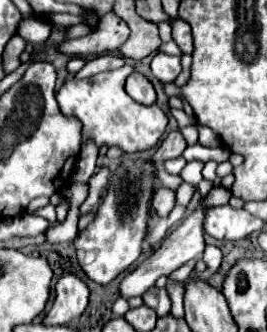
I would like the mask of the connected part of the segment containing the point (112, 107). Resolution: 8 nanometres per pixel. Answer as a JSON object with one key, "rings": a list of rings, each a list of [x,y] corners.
{"rings":[[[127,64],[125,68],[101,72],[87,80],[73,78],[61,86],[61,90],[57,92],[59,108],[65,116],[75,116],[83,124],[83,130],[81,130],[83,144],[93,142],[97,148],[117,146],[127,154],[145,152],[159,144],[169,122],[167,114],[157,104],[143,106],[143,104],[137,104],[131,96],[127,96],[125,81],[131,72],[134,72],[134,68]]]}

